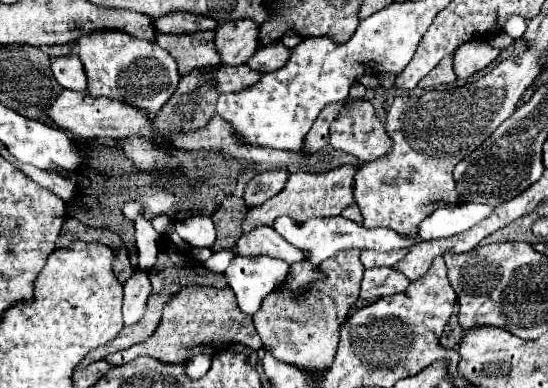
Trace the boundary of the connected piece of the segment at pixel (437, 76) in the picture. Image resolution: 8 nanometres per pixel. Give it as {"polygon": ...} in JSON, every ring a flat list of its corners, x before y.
{"polygon":[[447,55,437,63,437,67,429,75,425,75,419,81,419,87,431,89,431,87,437,87,437,85,451,85,455,81,457,81,457,75,453,71,453,55]]}

